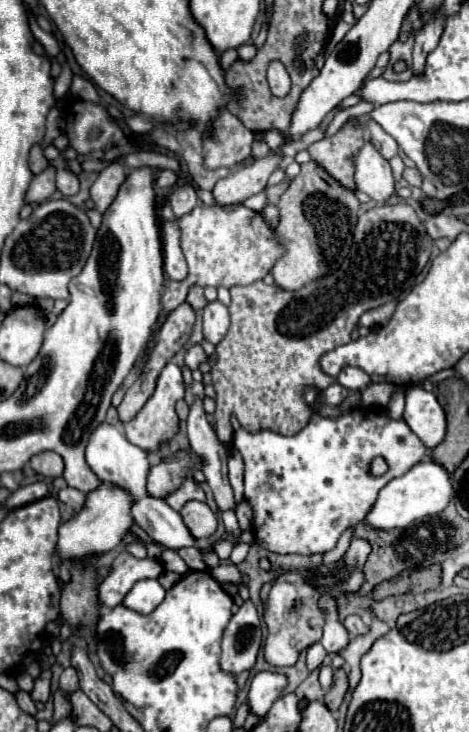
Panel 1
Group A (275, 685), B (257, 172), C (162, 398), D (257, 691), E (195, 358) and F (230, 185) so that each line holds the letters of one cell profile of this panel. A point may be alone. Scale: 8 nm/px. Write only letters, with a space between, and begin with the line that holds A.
A D
B F
C
E

